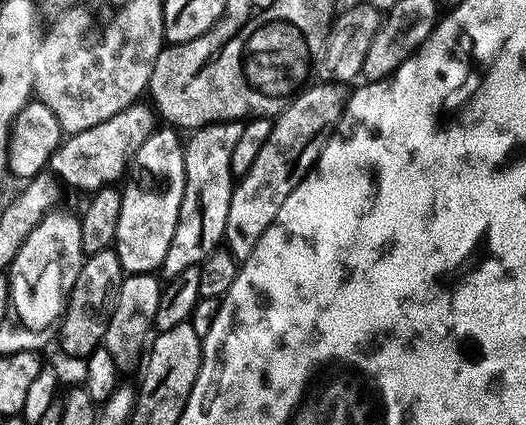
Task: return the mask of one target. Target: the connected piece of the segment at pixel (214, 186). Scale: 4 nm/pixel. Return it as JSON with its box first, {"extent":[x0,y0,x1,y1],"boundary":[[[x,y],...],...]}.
{"extent":[161,120,243,277],"boundary":[[[225,120],[219,124],[209,124],[203,128],[195,128],[189,133],[184,147],[186,157],[184,166],[186,167],[186,185],[184,186],[184,198],[180,202],[180,214],[178,215],[178,225],[176,234],[172,234],[172,246],[168,246],[168,254],[164,254],[164,262],[161,271],[167,272],[167,277],[179,276],[184,270],[197,268],[202,261],[207,260],[213,252],[219,251],[222,235],[227,235],[228,229],[228,206],[234,193],[236,177],[231,172],[232,149],[236,147],[236,142],[242,133],[243,121]]]}

